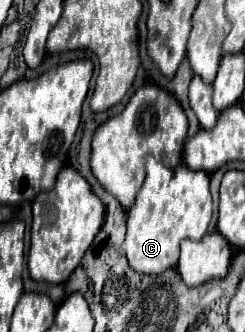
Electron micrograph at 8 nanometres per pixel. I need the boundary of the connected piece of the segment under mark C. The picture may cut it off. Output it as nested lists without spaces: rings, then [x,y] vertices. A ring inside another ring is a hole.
[[[148,157],[146,181],[138,191],[136,203],[132,209],[128,209],[124,251],[130,269],[148,275],[160,275],[168,269],[174,269],[180,257],[180,241],[204,237],[212,217],[212,195],[208,181],[208,173],[192,171],[184,163],[180,163],[176,169],[168,169],[154,157]]]

